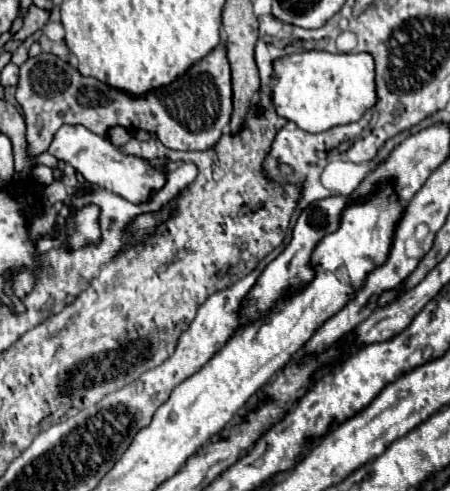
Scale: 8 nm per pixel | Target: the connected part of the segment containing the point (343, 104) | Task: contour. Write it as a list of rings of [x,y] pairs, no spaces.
[[[301,52],[301,54],[287,54],[287,56],[281,56],[273,62],[273,72],[275,72],[275,86],[271,86],[271,100],[273,100],[273,106],[275,106],[275,112],[281,116],[281,118],[287,118],[289,122],[295,122],[301,130],[305,132],[325,132],[333,126],[339,126],[339,124],[351,124],[351,122],[357,122],[363,114],[363,110],[371,108],[377,100],[375,96],[375,64],[373,64],[373,58],[369,54],[331,54],[331,52]]]

